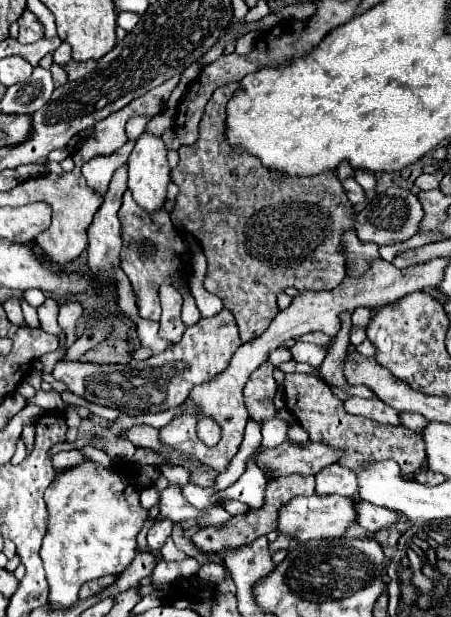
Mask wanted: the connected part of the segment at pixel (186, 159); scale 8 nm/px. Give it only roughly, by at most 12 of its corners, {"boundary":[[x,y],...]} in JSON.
{"boundary":[[219,87],[171,221],[251,341],[287,287],[335,289],[355,209],[333,171],[225,141]]}

